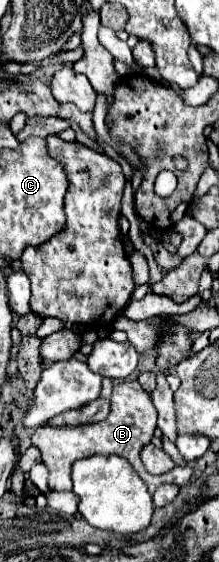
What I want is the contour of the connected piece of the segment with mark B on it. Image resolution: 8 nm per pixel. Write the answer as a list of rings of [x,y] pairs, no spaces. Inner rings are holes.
[[[127,379],[123,383],[117,383],[113,387],[113,395],[111,395],[111,411],[109,417],[105,421],[99,423],[85,423],[85,425],[77,425],[77,427],[51,427],[51,425],[41,425],[31,441],[33,445],[39,447],[41,455],[43,455],[43,463],[49,469],[49,487],[53,491],[71,491],[73,483],[71,483],[71,467],[77,459],[89,457],[89,455],[119,455],[125,457],[133,469],[139,473],[139,477],[151,487],[159,487],[161,483],[175,483],[181,487],[188,483],[193,474],[190,466],[175,466],[171,471],[163,475],[149,475],[139,459],[139,451],[143,445],[151,443],[153,439],[153,429],[157,427],[157,411],[155,405],[151,401],[151,395],[147,391],[143,391],[143,387],[139,387],[137,379]]]

